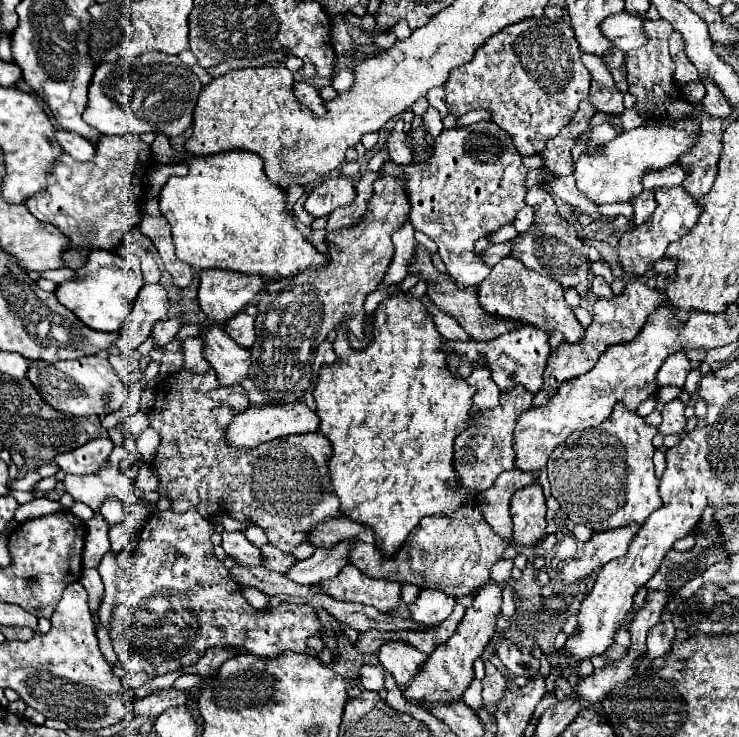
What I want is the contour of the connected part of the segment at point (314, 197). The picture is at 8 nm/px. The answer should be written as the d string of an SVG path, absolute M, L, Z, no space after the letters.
M331 177L323 183L319 183L305 201L305 211L313 217L325 217L335 207L345 207L353 203L355 189L353 181L349 177Z

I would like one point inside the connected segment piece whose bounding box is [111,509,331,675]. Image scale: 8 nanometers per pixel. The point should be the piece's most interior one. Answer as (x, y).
(176, 599)

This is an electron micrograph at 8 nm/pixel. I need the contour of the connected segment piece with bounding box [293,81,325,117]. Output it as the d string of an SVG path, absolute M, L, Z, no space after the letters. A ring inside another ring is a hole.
M297 81L293 85L293 95L297 97L299 103L309 107L315 115L319 115L319 117L325 115L325 105L323 105L325 101L319 97L319 93L317 93L317 89L313 85L309 85L305 81Z

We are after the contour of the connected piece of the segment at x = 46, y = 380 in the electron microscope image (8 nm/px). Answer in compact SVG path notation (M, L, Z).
M93 355L93 357L79 357L71 361L29 361L27 379L37 387L41 399L49 403L55 411L71 413L77 417L89 415L107 415L109 411L119 411L127 399L127 387L121 377L113 371L107 357Z

